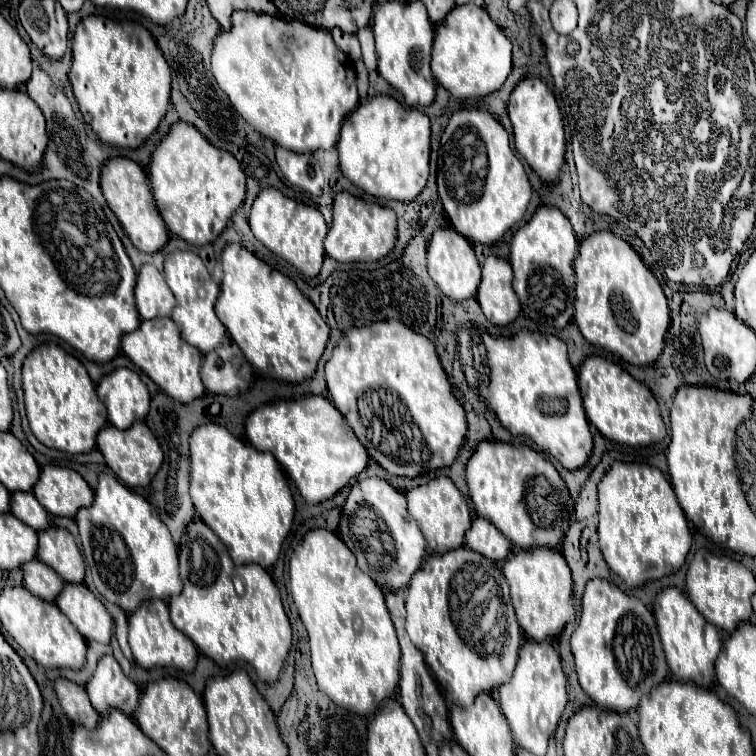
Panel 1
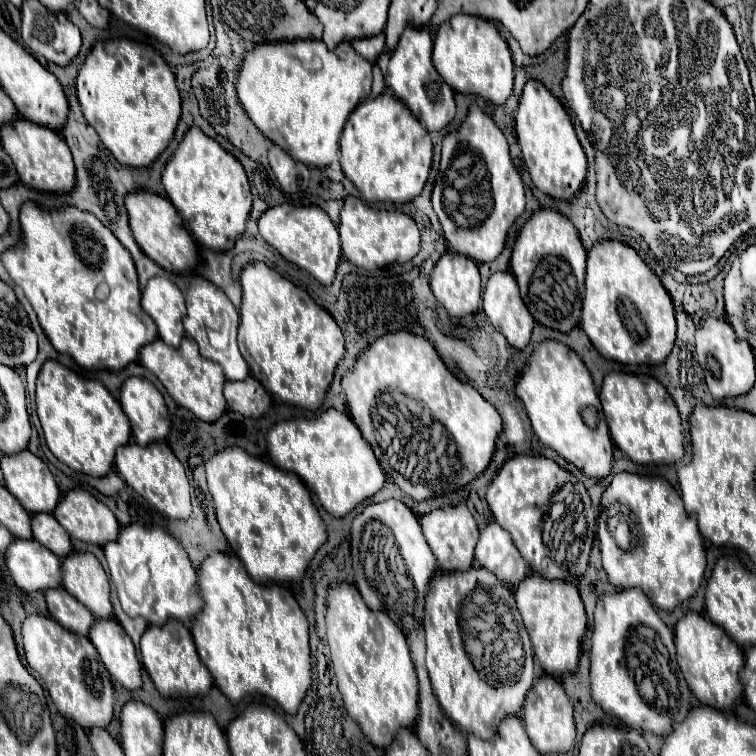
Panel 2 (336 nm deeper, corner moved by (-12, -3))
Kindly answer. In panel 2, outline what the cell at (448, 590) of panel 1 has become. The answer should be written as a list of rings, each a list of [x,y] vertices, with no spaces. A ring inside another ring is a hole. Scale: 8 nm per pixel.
[[[488,570],[444,572],[430,580],[426,594],[426,668],[434,694],[444,714],[464,732],[488,740],[488,728],[498,726],[506,716],[516,716],[534,682],[534,654],[512,592]]]

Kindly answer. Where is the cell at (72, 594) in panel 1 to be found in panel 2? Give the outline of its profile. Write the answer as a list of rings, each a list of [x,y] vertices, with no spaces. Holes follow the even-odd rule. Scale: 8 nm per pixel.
[[[114,618],[96,620],[88,638],[96,646],[114,682],[122,684],[126,690],[138,690],[142,686],[142,664],[136,648]]]

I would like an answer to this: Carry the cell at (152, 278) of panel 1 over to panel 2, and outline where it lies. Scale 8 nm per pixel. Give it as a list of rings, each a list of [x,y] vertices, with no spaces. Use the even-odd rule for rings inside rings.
[[[164,276],[152,278],[142,292],[142,308],[156,322],[160,340],[178,348],[184,338],[182,318],[186,314],[186,300],[180,288]]]

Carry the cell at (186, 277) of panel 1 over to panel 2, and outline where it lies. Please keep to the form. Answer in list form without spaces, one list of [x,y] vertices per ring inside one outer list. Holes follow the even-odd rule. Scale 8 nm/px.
[[[194,276],[186,294],[186,306],[188,314],[184,316],[184,328],[186,336],[198,342],[200,354],[208,360],[214,360],[222,366],[226,380],[244,380],[248,378],[248,364],[244,362],[238,346],[236,346],[236,330],[238,330],[238,312],[232,306],[232,302],[224,296],[220,288],[216,288],[212,282],[208,282],[202,276]]]

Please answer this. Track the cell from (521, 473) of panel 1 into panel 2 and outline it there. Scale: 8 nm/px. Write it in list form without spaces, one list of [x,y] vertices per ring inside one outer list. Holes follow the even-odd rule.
[[[514,456],[498,470],[496,478],[488,486],[486,502],[492,510],[494,520],[506,532],[510,532],[514,546],[520,550],[522,558],[532,566],[534,572],[548,580],[568,580],[574,584],[586,572],[592,542],[596,538],[596,524],[586,526],[586,522],[596,522],[596,514],[592,510],[588,490],[574,474],[568,474],[554,460],[544,456]]]

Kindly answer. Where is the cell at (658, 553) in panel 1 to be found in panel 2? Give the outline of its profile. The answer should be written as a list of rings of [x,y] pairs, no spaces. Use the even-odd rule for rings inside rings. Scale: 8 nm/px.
[[[614,474],[602,494],[598,540],[608,582],[618,588],[640,588],[658,610],[672,612],[696,594],[704,578],[706,554],[696,518],[684,510],[680,494],[664,478]],[[616,526],[628,528],[630,542],[614,542]]]

